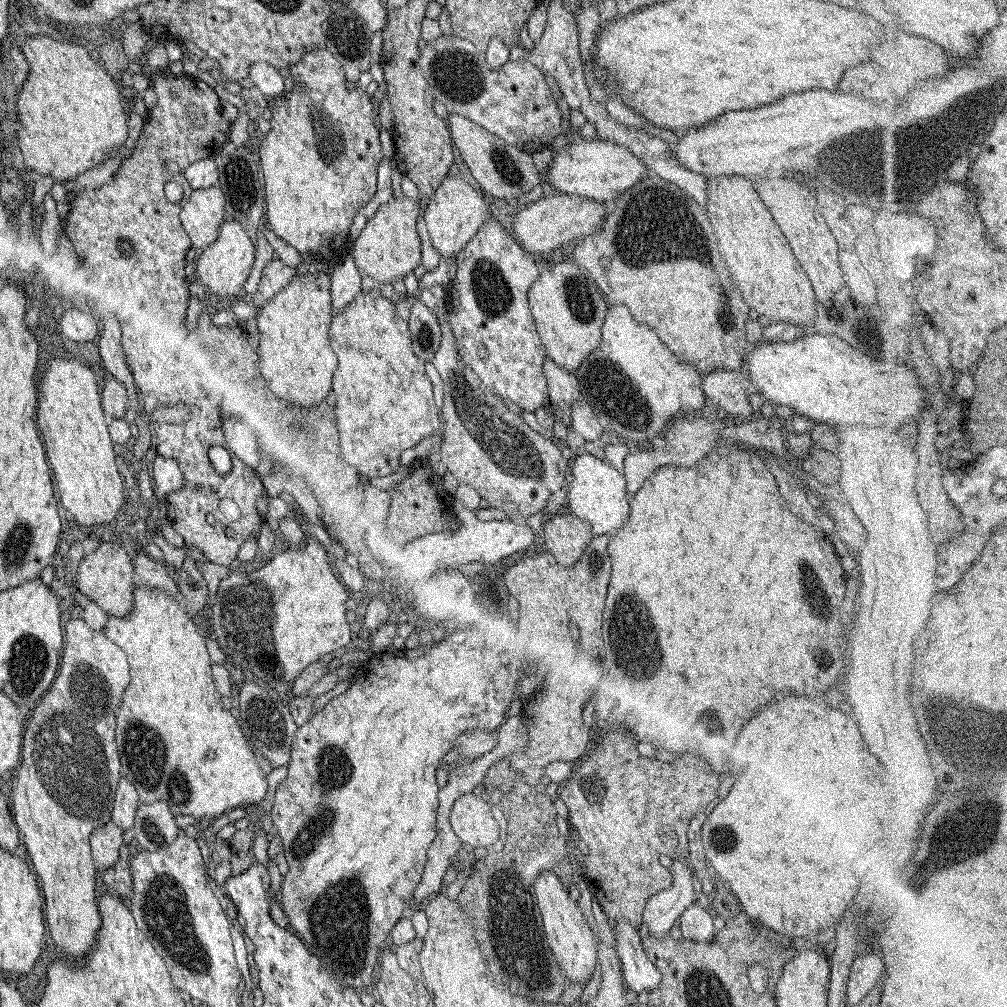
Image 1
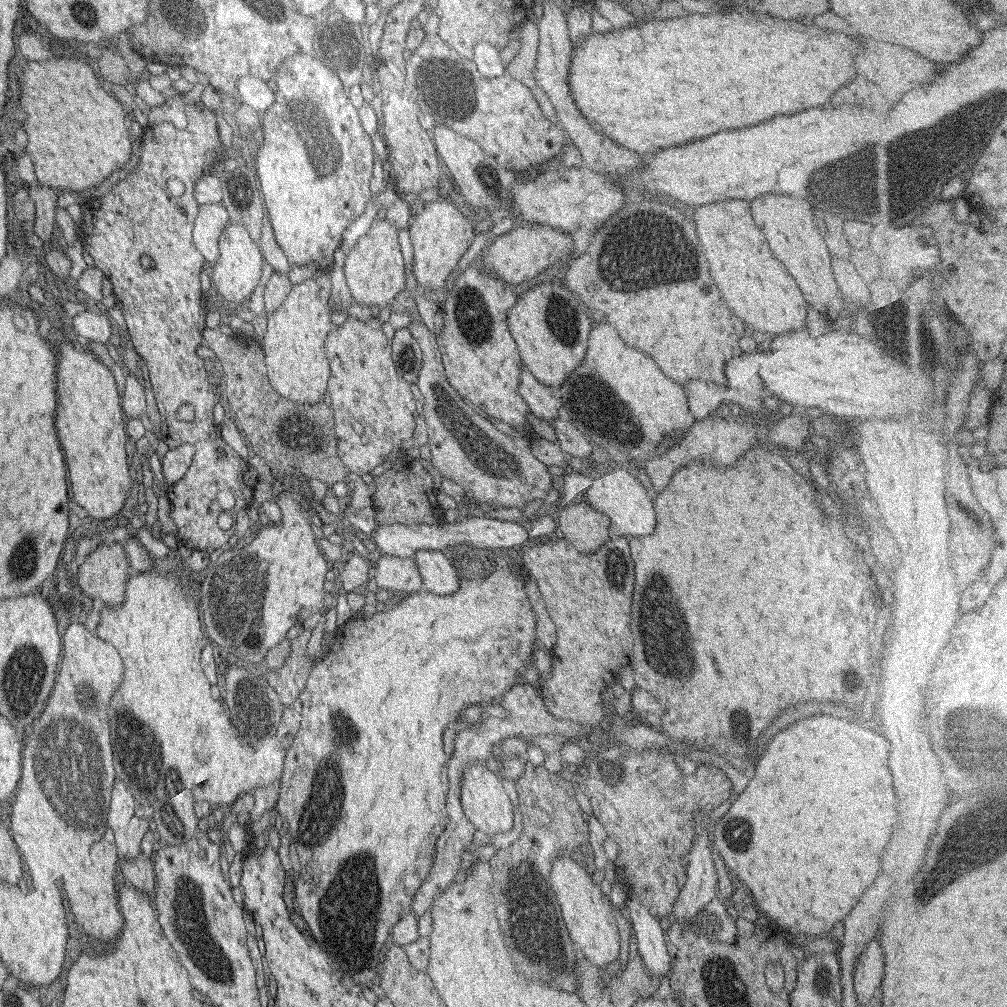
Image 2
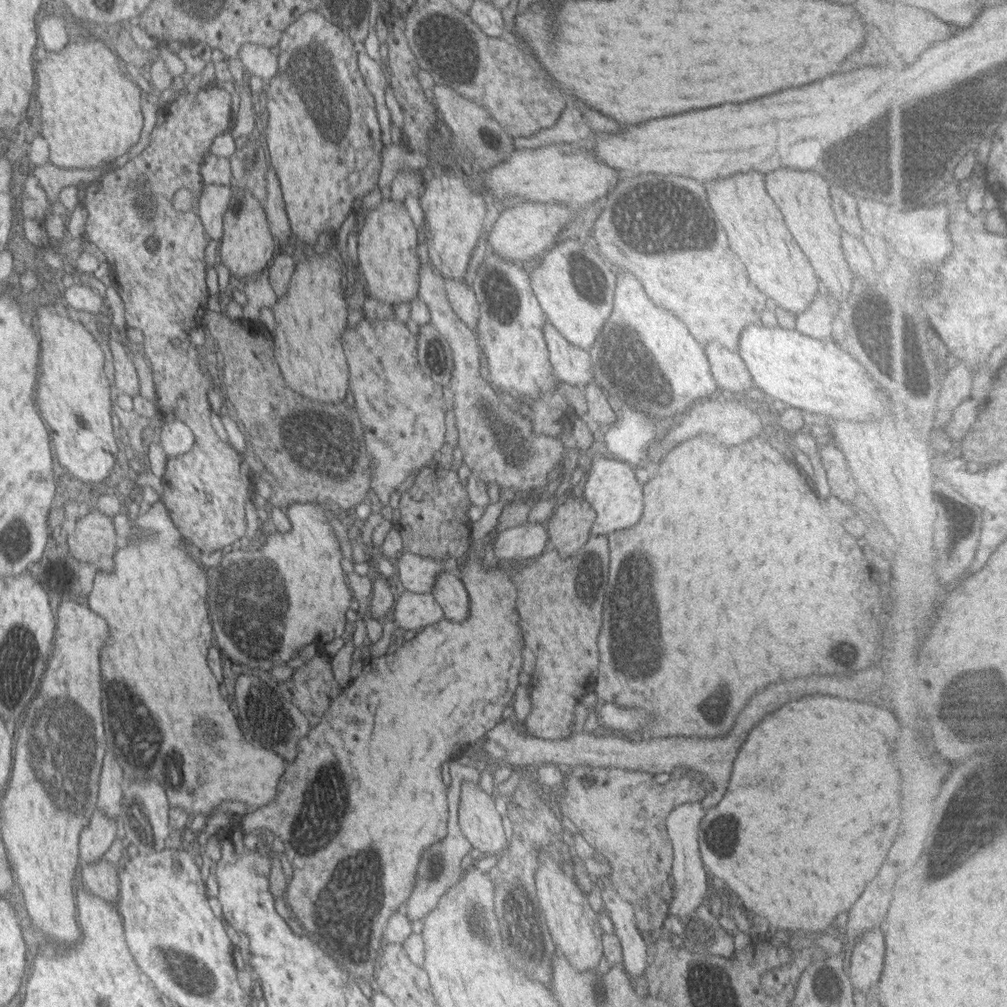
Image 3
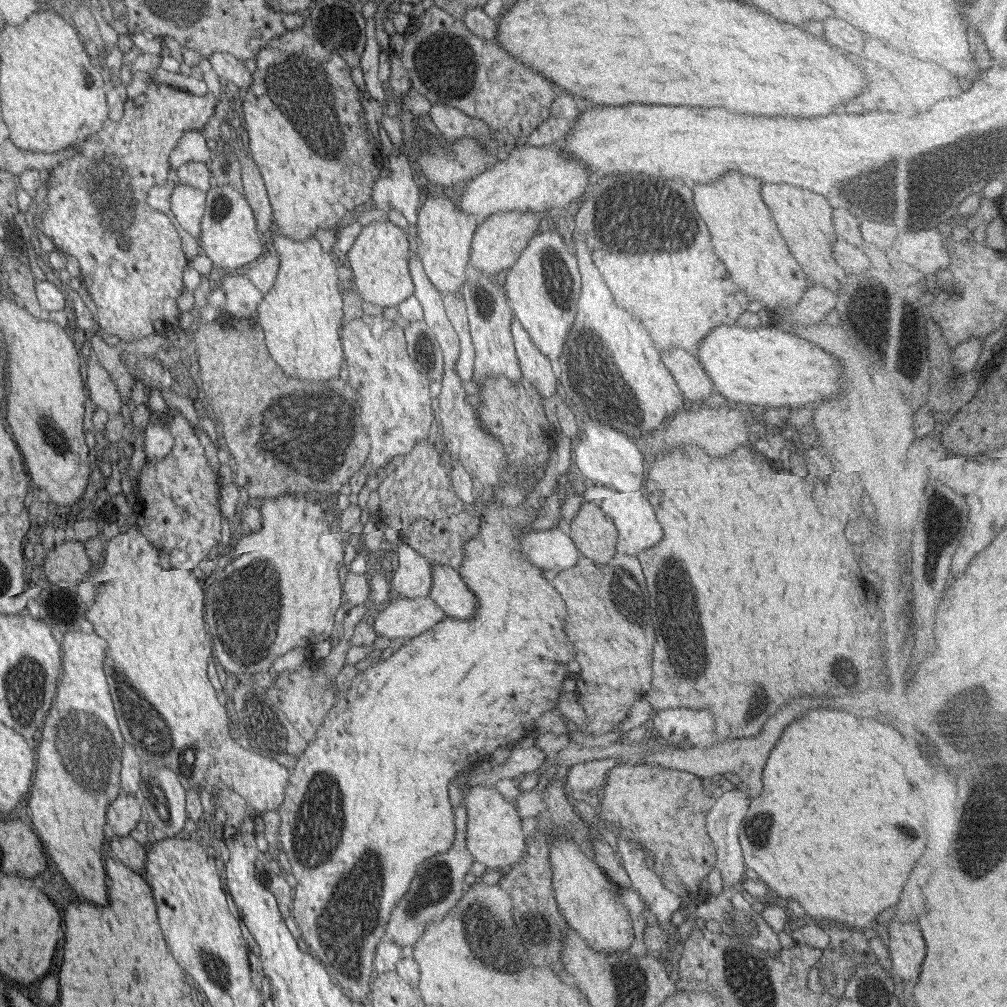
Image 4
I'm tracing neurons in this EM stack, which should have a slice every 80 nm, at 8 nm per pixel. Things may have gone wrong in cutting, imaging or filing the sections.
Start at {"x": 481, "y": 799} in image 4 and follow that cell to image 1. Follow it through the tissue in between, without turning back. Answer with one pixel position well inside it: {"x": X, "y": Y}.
{"x": 472, "y": 820}

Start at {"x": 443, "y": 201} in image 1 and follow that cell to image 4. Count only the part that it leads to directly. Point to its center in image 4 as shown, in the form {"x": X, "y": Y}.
{"x": 445, "y": 236}

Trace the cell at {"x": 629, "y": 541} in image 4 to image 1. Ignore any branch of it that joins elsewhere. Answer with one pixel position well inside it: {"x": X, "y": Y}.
{"x": 599, "y": 494}

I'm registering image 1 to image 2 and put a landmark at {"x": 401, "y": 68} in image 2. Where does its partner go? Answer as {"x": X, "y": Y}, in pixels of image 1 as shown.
{"x": 415, "y": 59}

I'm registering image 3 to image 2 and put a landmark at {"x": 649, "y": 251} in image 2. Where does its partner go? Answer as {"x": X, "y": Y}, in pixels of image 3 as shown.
{"x": 664, "y": 217}

